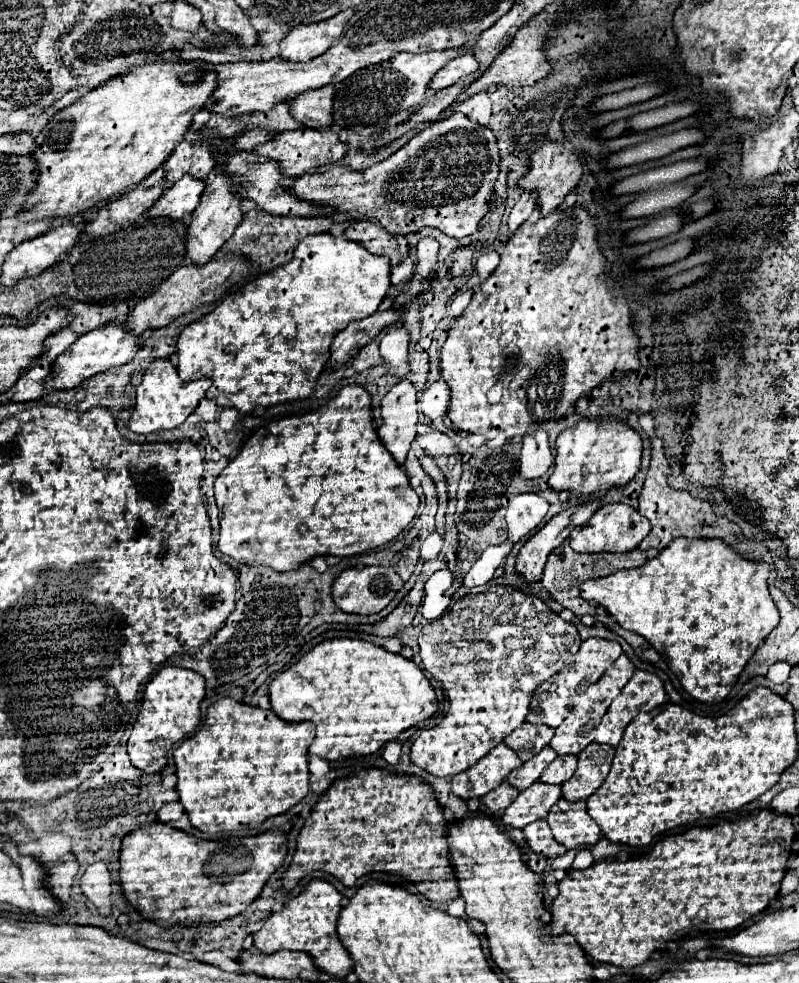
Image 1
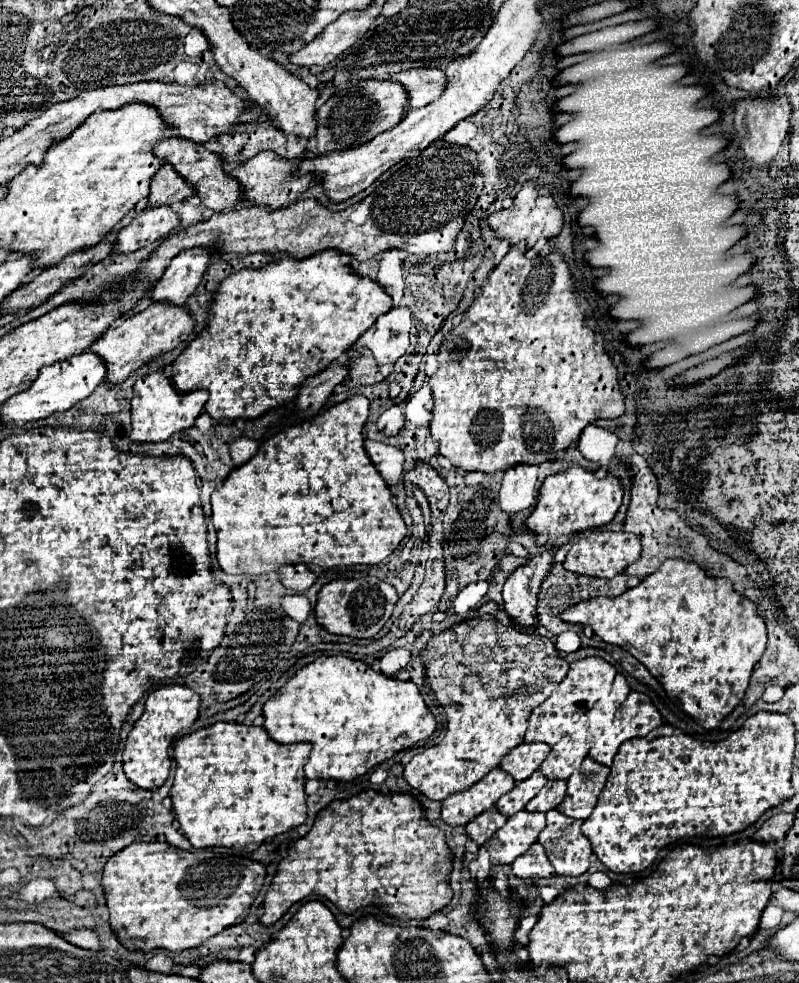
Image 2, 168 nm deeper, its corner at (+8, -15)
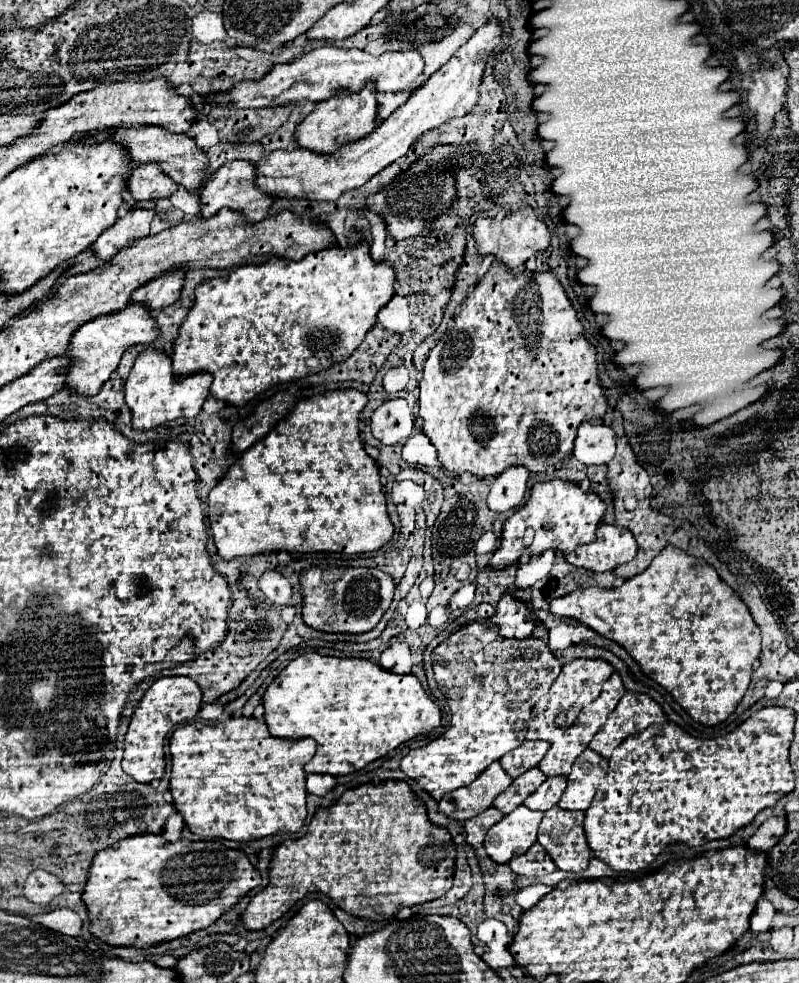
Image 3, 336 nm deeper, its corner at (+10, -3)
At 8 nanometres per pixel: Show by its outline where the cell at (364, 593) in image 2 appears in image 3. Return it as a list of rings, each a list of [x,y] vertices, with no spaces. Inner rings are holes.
[[[308,568],[302,572],[302,618],[308,626],[322,632],[360,634],[372,630],[388,610],[394,594],[390,574],[376,568]]]

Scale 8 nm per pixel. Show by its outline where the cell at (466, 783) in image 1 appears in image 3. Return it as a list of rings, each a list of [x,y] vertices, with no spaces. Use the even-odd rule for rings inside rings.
[[[494,762],[490,764],[490,768],[486,768],[486,772],[482,772],[482,776],[474,780],[474,784],[442,796],[442,800],[438,802],[438,810],[448,818],[464,822],[490,808],[492,800],[502,790],[506,790],[510,782],[512,782],[510,774],[504,772],[500,762]]]

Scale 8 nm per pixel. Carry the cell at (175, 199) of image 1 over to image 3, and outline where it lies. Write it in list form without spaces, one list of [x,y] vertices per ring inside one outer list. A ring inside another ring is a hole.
[[[134,208],[124,218],[116,220],[116,224],[106,228],[102,236],[94,242],[94,252],[98,254],[98,258],[110,260],[122,248],[150,234],[150,222],[154,220],[154,216],[156,216],[154,210]]]

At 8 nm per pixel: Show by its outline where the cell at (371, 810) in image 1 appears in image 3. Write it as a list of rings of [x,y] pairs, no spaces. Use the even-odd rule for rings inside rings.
[[[404,780],[362,784],[346,790],[332,806],[318,808],[302,838],[276,848],[270,884],[250,900],[242,922],[248,930],[262,930],[308,892],[322,892],[348,914],[366,920],[392,918],[400,908],[444,896],[452,888],[454,858],[450,832],[430,822],[424,800]]]

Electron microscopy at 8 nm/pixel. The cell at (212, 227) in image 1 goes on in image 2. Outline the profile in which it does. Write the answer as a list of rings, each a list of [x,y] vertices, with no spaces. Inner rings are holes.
[[[192,248],[192,250],[180,252],[170,262],[164,276],[152,288],[150,298],[154,302],[184,304],[186,298],[200,284],[208,264],[214,260],[214,252],[208,252],[208,250],[212,248]]]

